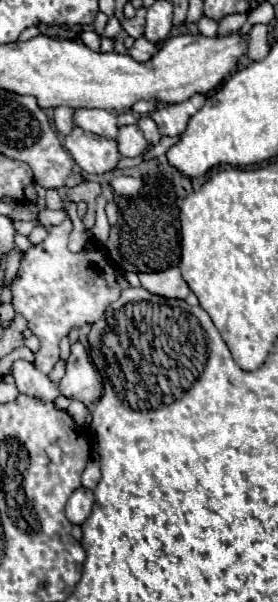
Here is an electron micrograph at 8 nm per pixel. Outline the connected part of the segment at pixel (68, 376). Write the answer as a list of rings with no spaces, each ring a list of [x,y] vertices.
[[[79,340],[71,344],[71,354],[67,358],[65,376],[61,378],[59,388],[61,388],[61,394],[71,396],[73,400],[81,400],[87,406],[99,400],[101,396],[101,390],[103,390],[101,376],[93,366],[93,360],[87,348]]]

